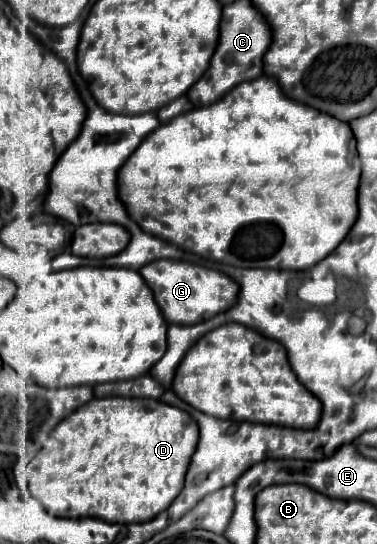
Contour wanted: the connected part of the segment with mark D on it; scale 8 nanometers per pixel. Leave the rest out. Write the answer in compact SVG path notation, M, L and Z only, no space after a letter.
M105 397L91 399L63 419L31 461L29 491L51 515L99 517L113 523L143 523L165 511L181 493L189 461L197 449L199 427L195 419L159 399Z

